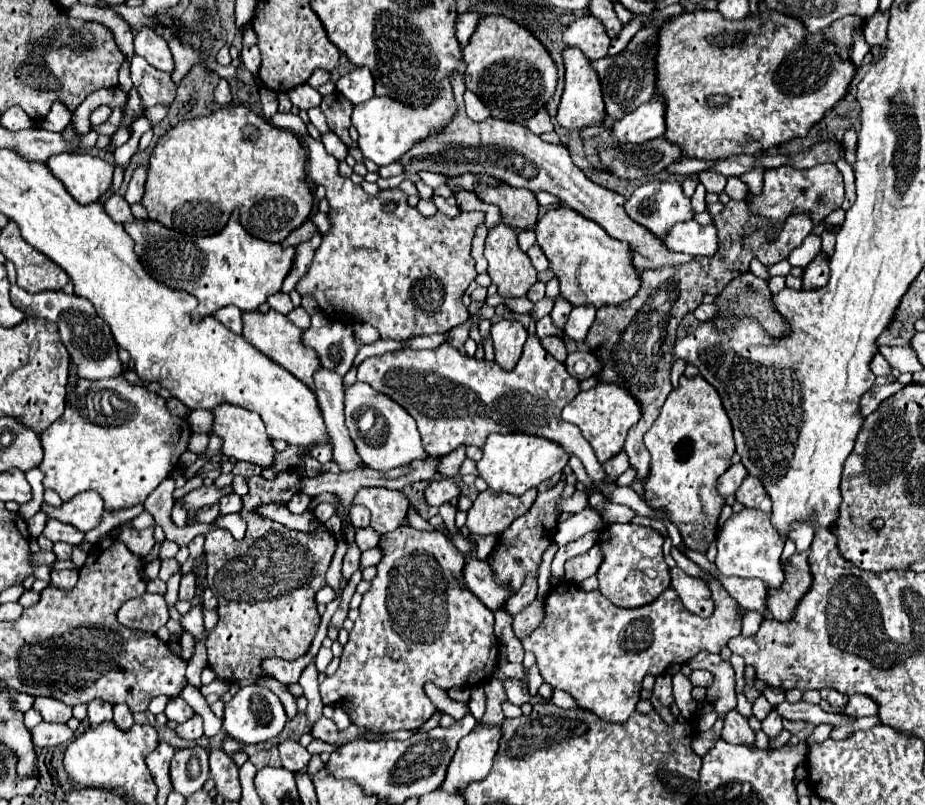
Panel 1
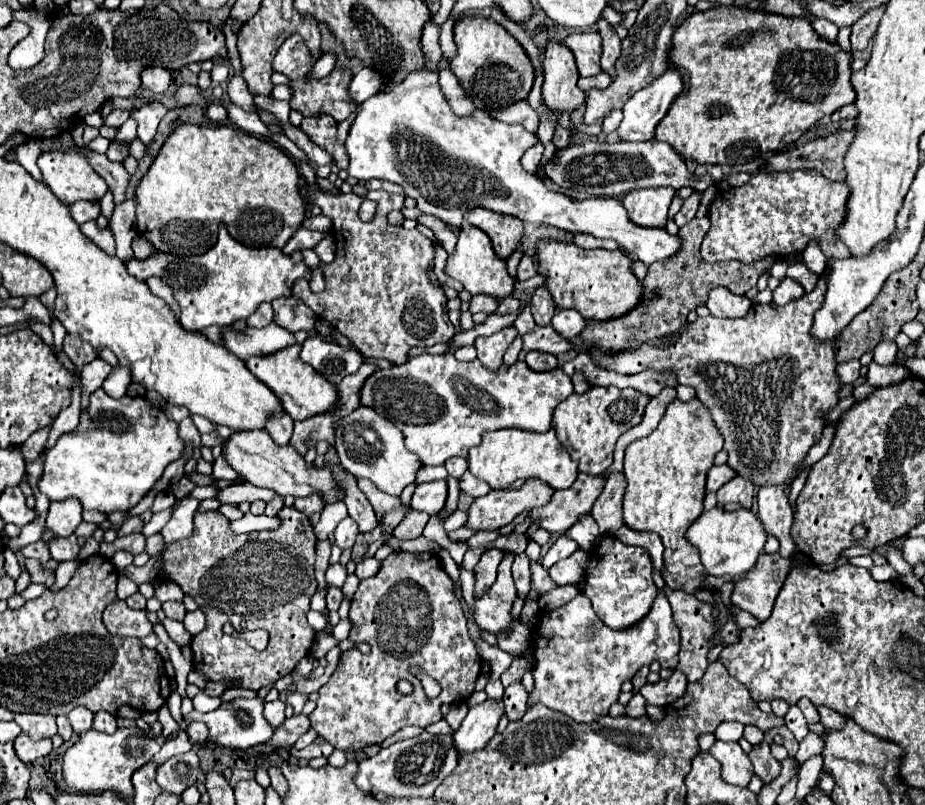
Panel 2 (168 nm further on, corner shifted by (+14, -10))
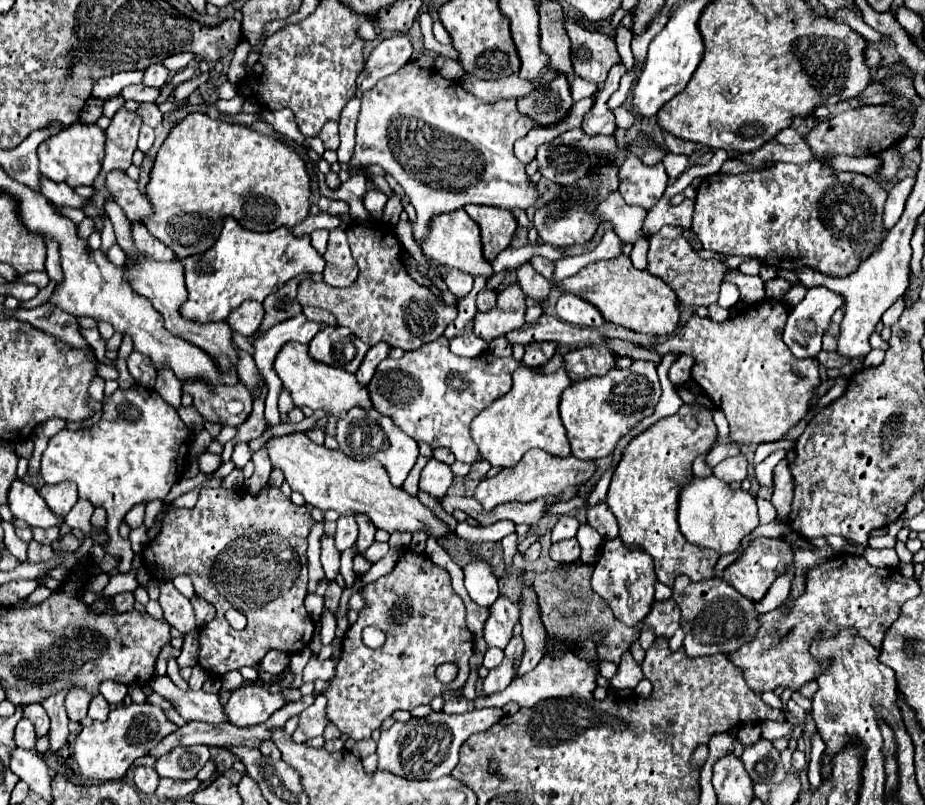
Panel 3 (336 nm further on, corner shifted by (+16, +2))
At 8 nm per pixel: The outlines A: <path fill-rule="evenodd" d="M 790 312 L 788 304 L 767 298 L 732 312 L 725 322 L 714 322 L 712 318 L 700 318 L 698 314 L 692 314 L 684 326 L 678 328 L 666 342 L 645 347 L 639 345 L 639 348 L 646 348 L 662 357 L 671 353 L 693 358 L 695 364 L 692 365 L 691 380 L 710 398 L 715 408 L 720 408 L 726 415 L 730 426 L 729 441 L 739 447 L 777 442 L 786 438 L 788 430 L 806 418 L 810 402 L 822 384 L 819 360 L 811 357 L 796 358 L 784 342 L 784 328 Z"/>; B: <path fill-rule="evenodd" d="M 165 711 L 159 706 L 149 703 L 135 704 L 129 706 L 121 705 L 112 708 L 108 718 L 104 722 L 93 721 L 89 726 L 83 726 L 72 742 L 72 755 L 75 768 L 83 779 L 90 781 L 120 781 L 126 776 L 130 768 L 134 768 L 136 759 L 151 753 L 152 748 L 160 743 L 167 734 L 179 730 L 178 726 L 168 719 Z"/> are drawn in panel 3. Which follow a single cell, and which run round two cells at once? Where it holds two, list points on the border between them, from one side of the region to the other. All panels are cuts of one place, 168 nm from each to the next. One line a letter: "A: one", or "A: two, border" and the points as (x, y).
A: one
B: one

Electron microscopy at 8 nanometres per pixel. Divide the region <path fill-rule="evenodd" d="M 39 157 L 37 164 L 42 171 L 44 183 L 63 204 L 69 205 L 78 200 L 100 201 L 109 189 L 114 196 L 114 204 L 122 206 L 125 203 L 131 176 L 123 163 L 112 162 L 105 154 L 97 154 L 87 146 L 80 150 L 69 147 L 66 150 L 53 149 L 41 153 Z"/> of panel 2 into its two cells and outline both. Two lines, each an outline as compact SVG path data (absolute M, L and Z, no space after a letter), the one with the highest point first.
M87 146L84 147L84 151L87 153L89 164L94 167L94 171L106 181L108 189L114 196L114 204L122 206L126 200L126 189L131 177L123 163L112 162L105 154L97 154Z
M69 147L66 150L53 149L41 153L39 157L37 164L42 171L44 183L63 204L69 205L78 200L100 201L109 190L106 181L89 164L84 149L77 150Z

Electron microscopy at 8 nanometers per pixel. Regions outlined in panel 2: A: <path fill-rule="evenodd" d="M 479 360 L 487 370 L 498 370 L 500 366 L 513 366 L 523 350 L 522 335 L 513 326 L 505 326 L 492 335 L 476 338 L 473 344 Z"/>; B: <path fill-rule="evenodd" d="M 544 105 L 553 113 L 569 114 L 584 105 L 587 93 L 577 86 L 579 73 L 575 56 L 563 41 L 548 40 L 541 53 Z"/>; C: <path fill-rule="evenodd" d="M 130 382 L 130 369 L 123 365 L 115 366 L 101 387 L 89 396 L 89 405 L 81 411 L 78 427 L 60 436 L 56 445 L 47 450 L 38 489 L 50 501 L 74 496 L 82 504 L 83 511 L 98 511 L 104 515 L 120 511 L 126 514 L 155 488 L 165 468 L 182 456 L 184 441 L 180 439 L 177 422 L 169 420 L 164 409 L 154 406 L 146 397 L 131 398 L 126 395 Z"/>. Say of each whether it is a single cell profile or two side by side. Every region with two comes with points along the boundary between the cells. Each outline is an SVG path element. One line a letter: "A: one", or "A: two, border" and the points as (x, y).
A: two, border (518, 334), (503, 353), (503, 364)
B: one
C: two, border (101, 386), (111, 397), (119, 398), (125, 395)

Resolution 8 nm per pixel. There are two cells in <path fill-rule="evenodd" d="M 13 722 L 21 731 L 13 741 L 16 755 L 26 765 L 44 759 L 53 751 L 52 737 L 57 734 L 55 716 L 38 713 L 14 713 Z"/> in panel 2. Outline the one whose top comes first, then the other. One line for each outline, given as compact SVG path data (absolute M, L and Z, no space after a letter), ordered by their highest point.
M14 713L13 722L33 740L52 739L57 734L55 716L38 713Z
M20 731L20 734L13 741L13 748L18 758L25 762L26 765L44 759L53 751L51 739L46 738L36 741L23 731Z

